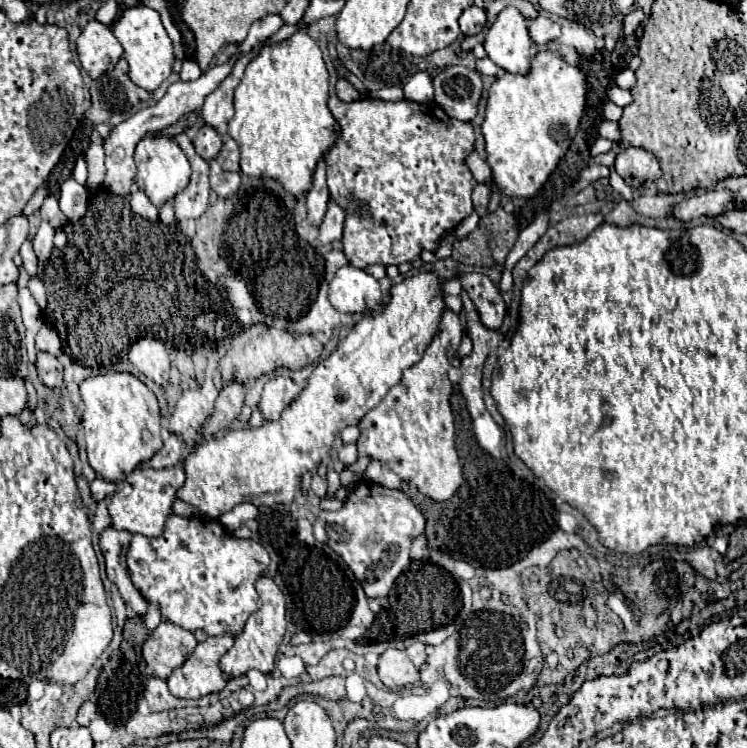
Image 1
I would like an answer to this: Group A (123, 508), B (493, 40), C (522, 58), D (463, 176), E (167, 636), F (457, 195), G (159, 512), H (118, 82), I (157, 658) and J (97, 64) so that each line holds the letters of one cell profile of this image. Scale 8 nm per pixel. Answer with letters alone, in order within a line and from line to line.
A G
B C
D F
E I
H
J

